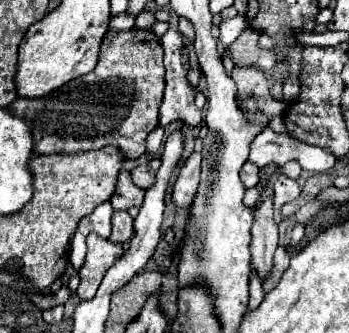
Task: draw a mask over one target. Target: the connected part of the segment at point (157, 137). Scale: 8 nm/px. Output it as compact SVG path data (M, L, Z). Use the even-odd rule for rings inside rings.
M157 127L149 137L147 137L147 153L157 153L163 141L163 129Z

